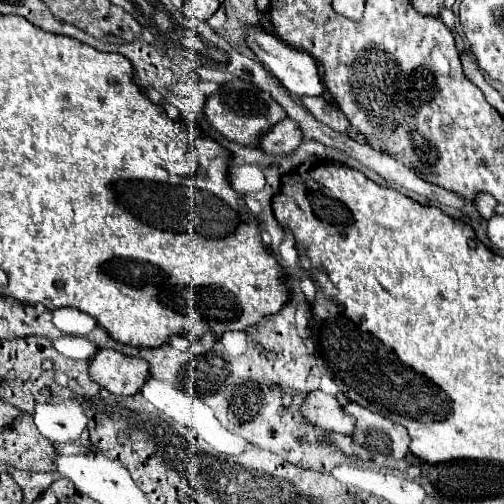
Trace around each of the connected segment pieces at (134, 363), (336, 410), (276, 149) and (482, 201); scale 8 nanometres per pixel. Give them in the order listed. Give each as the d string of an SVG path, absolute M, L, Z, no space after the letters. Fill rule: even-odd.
M98 349L90 361L90 377L114 395L134 395L148 377L148 363L112 349Z
M312 391L304 397L300 405L302 417L306 417L308 423L314 427L320 427L328 433L350 433L354 431L354 419L342 411L338 405L336 397L322 393L322 391Z
M286 117L278 121L270 131L266 131L266 135L262 135L258 147L266 153L292 153L300 145L300 141L302 131L290 117Z
M480 193L480 195L476 197L474 205L476 205L476 209L478 209L480 217L488 221L490 217L494 217L494 215L496 215L496 207L498 207L498 201L496 201L492 195L488 195L488 193Z

